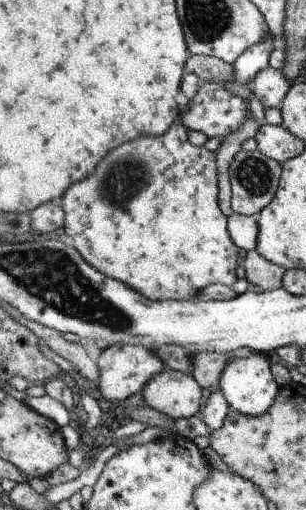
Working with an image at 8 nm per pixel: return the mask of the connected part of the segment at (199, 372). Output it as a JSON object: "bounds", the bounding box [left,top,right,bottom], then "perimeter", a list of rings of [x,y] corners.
{"bounds":[191,352,234,393],"perimeter":[[[208,352],[191,353],[191,374],[201,384],[202,389],[208,389],[211,393],[218,390],[219,375],[224,369],[225,363],[234,358],[234,353],[219,354]]]}

